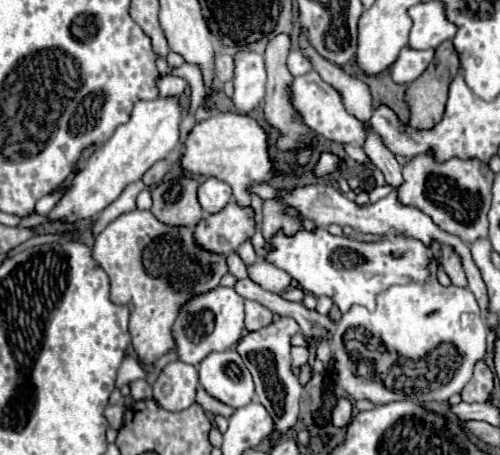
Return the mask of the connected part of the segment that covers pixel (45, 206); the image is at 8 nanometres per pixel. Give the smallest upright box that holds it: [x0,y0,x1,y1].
[35,185,69,215]

